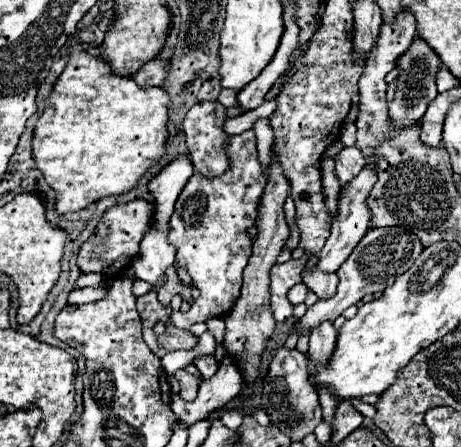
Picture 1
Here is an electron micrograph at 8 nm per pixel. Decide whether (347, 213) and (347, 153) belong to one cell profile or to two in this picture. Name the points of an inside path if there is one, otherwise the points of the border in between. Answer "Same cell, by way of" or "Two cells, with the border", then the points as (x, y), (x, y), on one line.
Two cells, with the border (341, 189), (347, 188), (348, 184), (350, 184), (350, 182), (354, 180), (354, 178), (358, 176), (358, 174), (365, 167), (367, 167), (368, 164)

